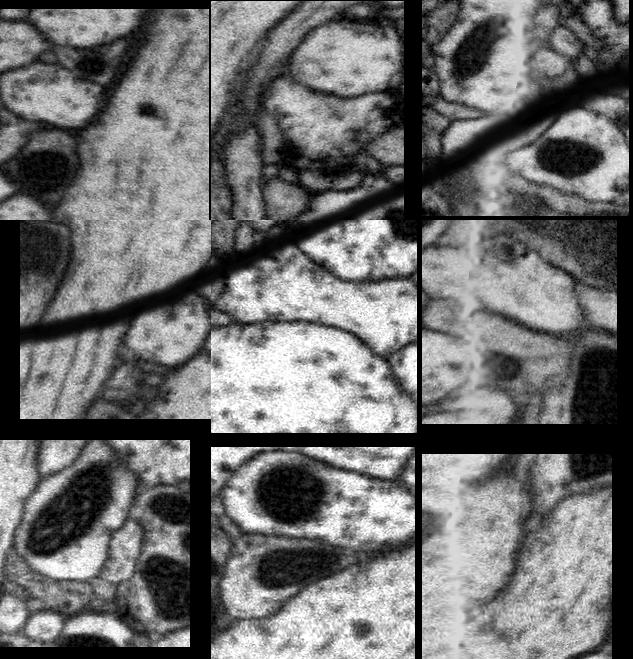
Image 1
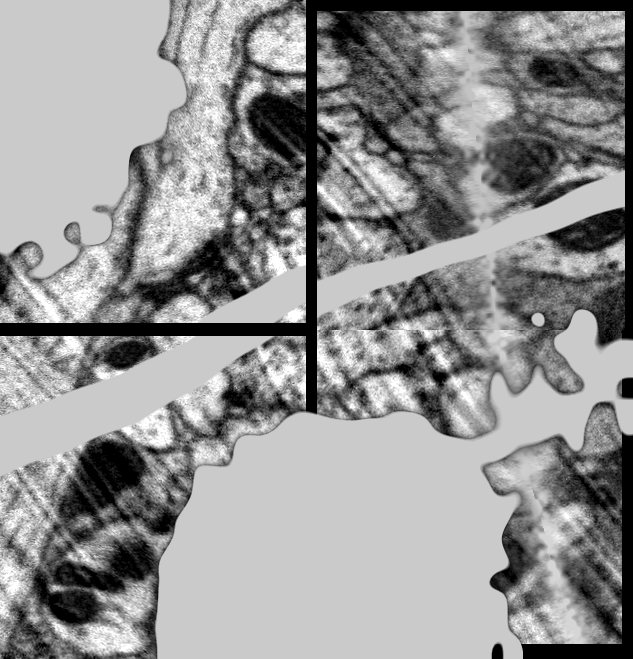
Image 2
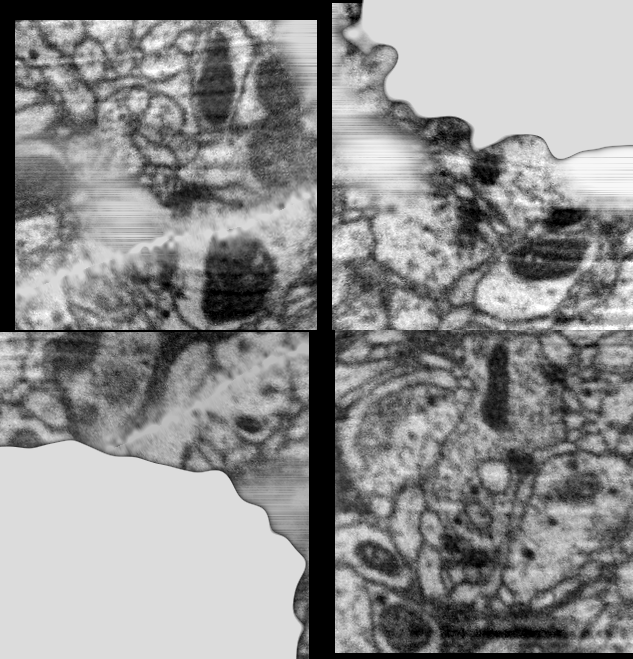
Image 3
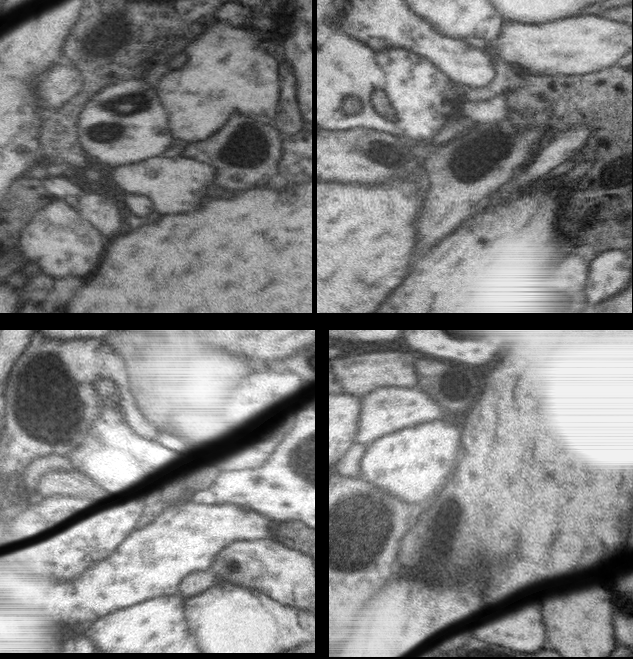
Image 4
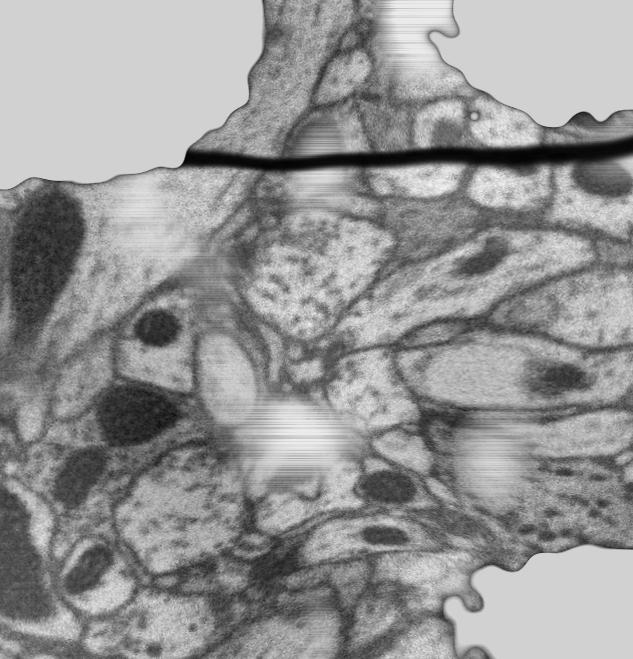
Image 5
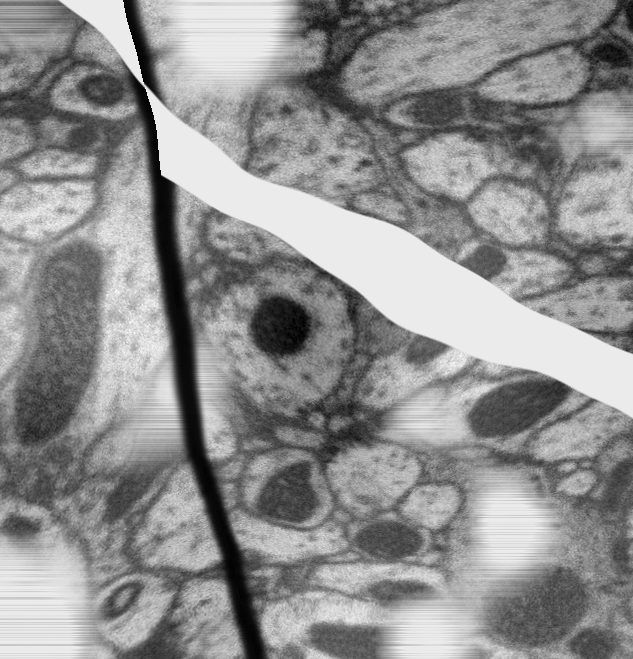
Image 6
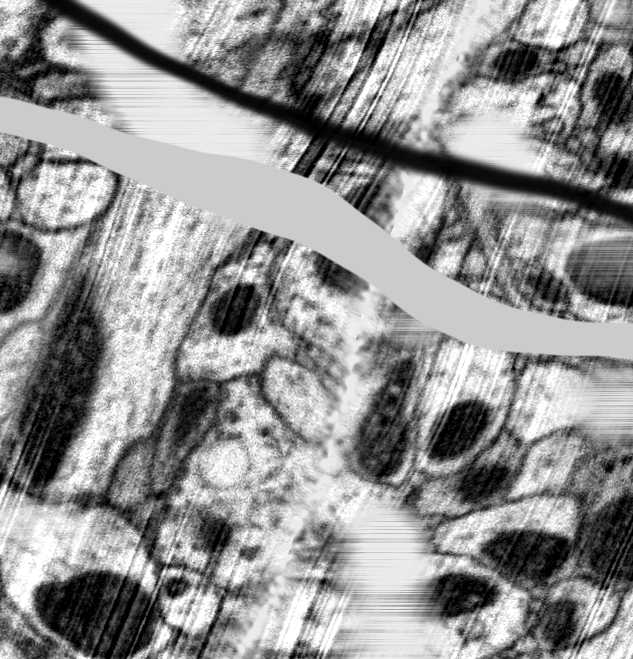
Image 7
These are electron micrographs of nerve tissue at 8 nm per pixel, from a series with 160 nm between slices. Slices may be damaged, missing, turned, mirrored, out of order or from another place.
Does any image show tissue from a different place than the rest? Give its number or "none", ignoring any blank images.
3

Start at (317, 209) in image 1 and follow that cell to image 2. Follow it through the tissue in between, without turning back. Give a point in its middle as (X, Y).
(354, 184)

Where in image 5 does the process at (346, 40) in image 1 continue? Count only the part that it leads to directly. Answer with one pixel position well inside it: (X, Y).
(341, 77)

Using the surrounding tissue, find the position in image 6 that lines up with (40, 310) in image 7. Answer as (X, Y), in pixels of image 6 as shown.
(23, 303)

